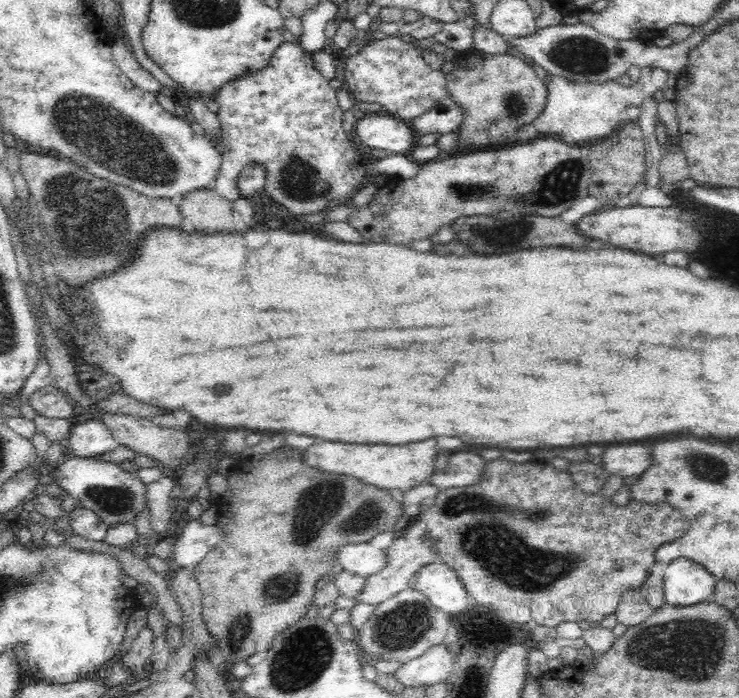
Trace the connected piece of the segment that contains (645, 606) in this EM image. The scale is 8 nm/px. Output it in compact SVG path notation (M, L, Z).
M638 587L630 589L622 596L615 614L617 622L628 628L628 626L638 626L638 624L646 622L654 612L655 610L644 597L641 587Z

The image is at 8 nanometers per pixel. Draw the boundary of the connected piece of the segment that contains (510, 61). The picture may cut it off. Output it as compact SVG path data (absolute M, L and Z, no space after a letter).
M468 50L465 61L452 69L447 78L447 94L462 107L464 119L458 126L458 142L454 147L456 154L461 152L482 151L506 147L512 144L510 135L515 135L521 128L535 122L543 113L546 106L547 88L542 72L520 54L510 52L504 54L481 54L478 51Z

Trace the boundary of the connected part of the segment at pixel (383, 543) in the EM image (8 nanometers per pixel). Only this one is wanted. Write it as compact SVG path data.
M405 526L399 530L388 530L373 536L360 544L341 546L337 556L337 569L348 571L363 579L379 573L387 563L385 550L390 547L394 539L404 535Z

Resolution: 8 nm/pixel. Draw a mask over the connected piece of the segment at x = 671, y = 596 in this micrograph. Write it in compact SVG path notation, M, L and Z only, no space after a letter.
M677 558L667 564L664 573L665 602L674 607L713 602L717 581L700 563Z

